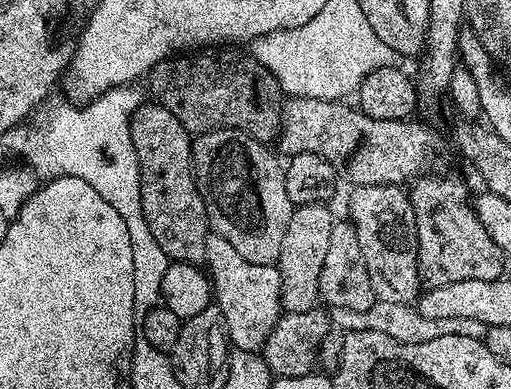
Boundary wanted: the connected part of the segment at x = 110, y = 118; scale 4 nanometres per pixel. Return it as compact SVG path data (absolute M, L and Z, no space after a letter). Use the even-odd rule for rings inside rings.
M121 86L79 106L67 103L58 105L49 114L41 132L35 132L29 126L21 127L20 148L24 152L32 152L32 164L44 178L82 178L82 182L90 182L90 186L94 186L94 190L98 190L98 194L102 194L106 202L122 214L128 224L130 246L134 250L134 294L137 298L159 297L162 274L166 274L170 261L162 246L158 246L154 234L150 234L150 226L146 226L146 218L142 214L140 167L130 138L132 116L142 103L140 92L136 86Z

